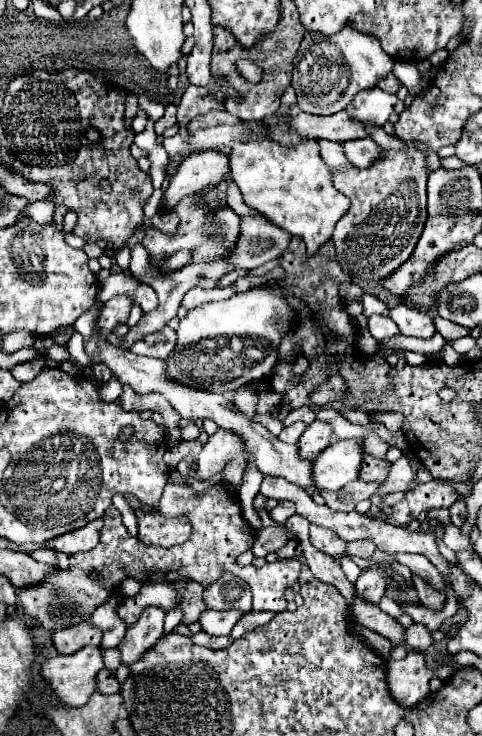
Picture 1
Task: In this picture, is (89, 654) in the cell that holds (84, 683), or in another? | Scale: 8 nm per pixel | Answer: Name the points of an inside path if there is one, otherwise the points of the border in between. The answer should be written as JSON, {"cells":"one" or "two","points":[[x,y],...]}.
{"cells":"one","points":[[77,668]]}

